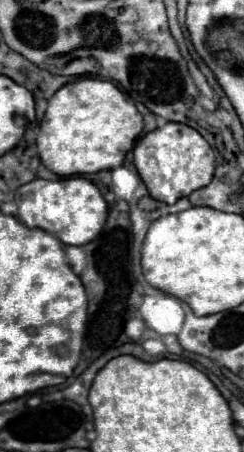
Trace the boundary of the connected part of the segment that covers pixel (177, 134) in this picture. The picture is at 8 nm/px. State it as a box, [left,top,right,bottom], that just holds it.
[133,123,215,205]

